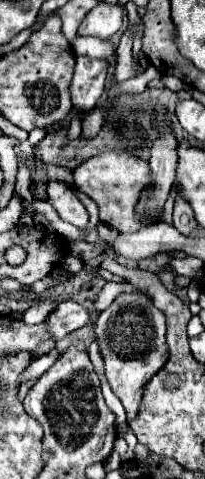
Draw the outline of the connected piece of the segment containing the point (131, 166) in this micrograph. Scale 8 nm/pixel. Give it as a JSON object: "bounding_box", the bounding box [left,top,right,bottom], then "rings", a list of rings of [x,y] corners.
{"bounding_box":[73,151,155,233],"rings":[[[105,151],[81,163],[73,171],[73,179],[77,189],[89,195],[99,205],[99,217],[103,223],[115,227],[121,233],[133,233],[143,227],[143,219],[137,215],[137,203],[141,199],[143,189],[155,185],[151,179],[149,163],[145,159],[117,151]]]}

